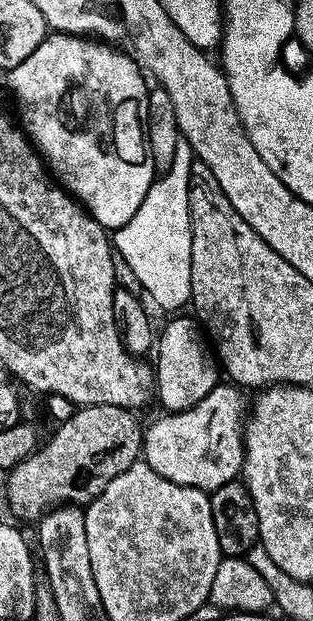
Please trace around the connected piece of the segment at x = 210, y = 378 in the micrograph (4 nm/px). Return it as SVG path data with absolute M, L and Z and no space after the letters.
M176 315L172 321L168 322L161 335L157 336L154 345L154 354L156 353L156 361L154 360L154 376L156 379L155 394L157 402L163 405L162 409L169 412L180 412L186 409L192 409L202 399L210 393L210 391L219 384L220 371L213 359L211 350L206 342L205 334L201 331L199 324L193 316L180 317L184 315Z

